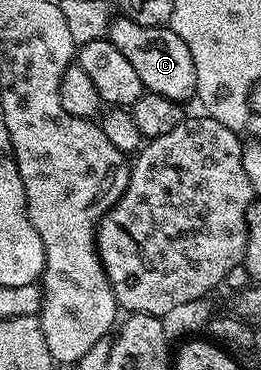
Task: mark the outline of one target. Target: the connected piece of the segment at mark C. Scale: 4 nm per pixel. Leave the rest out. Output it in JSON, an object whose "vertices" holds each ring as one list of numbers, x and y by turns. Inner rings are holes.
{"vertices":[[117,17,109,25,107,38,111,45,115,45,115,49,119,49,119,53,123,53,123,57,127,57,127,62,135,68,142,88,148,94,180,104,184,104,185,99,192,95,194,98,198,90,195,61,191,61,191,49,187,49,183,37,179,37,179,33,175,33,172,27,139,25,130,19]]}

